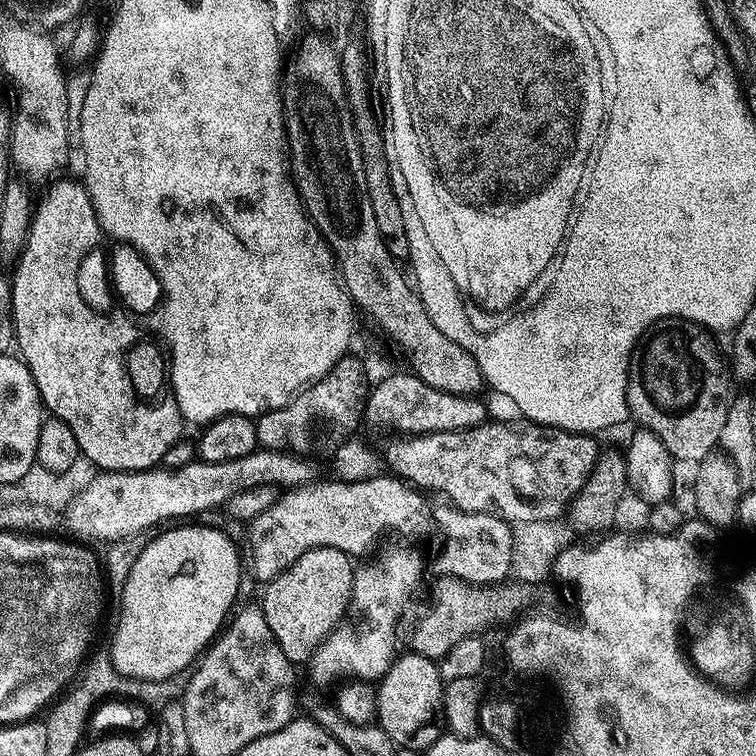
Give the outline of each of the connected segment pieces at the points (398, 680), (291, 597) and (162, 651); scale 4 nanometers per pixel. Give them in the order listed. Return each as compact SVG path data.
M409 651L407 655L397 655L388 673L379 681L376 690L376 720L380 729L390 734L392 741L401 749L423 750L442 735L442 724L440 728L436 719L442 716L446 681L440 677L437 661L419 656L414 651Z
M315 548L306 550L298 562L263 585L264 601L258 606L266 614L270 634L292 665L307 665L322 641L345 619L353 582L353 557L337 548Z
M184 522L169 527L172 529L161 536L153 535L134 566L130 567L124 587L118 592L120 617L116 620L116 633L112 636L110 663L123 676L135 680L165 680L191 669L225 627L233 611L232 603L238 600L242 575L241 549L240 552L236 549L235 542L226 533L207 528L204 524L192 523L196 522Z

